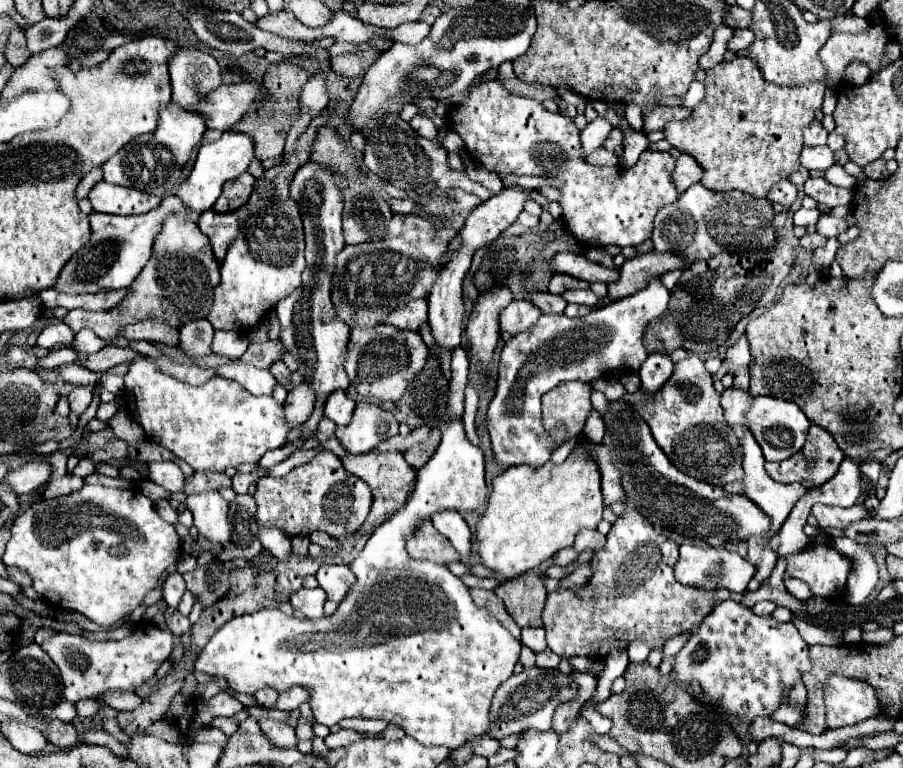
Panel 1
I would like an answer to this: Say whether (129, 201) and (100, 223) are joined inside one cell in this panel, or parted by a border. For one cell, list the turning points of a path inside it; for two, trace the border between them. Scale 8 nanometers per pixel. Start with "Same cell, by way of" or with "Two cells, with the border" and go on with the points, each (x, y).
Two cells, with the border (93, 212), (124, 216), (143, 215), (143, 213), (148, 213), (149, 211), (152, 211), (153, 209), (159, 207), (162, 198)

